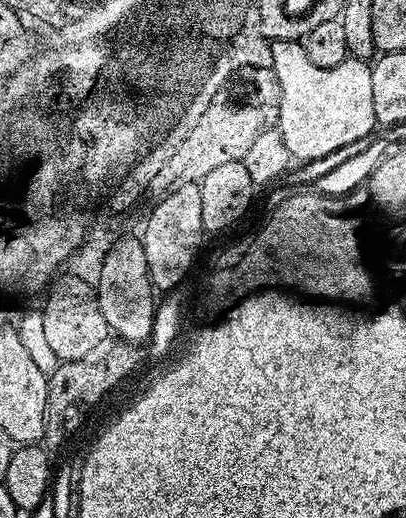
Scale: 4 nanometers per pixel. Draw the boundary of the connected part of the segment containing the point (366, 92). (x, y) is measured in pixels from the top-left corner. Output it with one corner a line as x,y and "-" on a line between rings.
275,40
270,48
274,55
274,72
280,84
280,90
276,94
278,106
276,127
282,133
290,155
295,161
305,162
324,158
324,154
332,154
352,142
367,139
366,135
376,128
372,110
371,65
367,61
348,58
340,62
340,66
321,68
308,62
305,47
299,41

